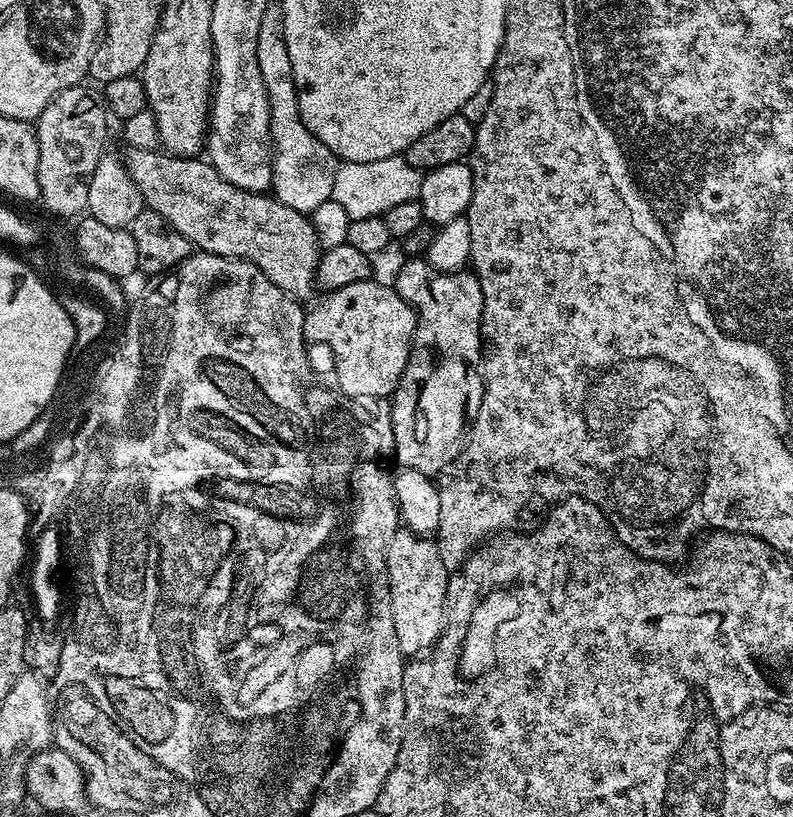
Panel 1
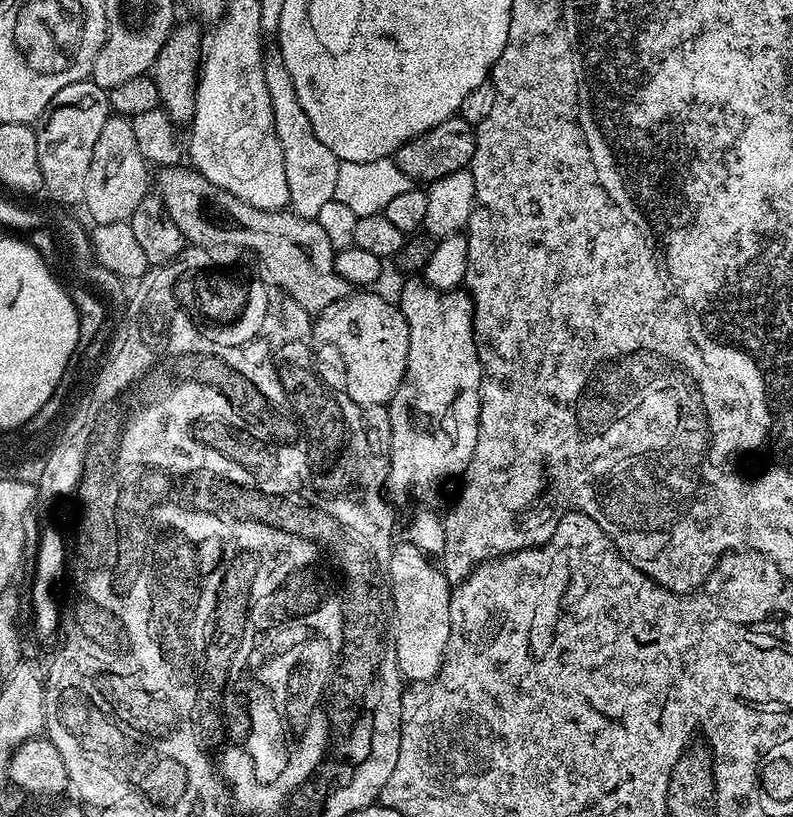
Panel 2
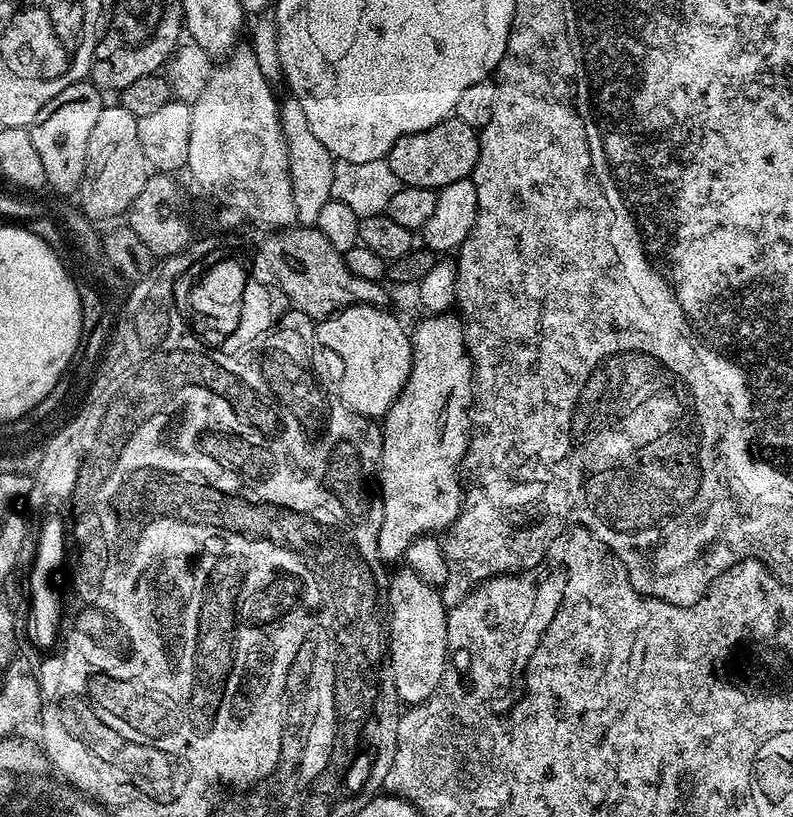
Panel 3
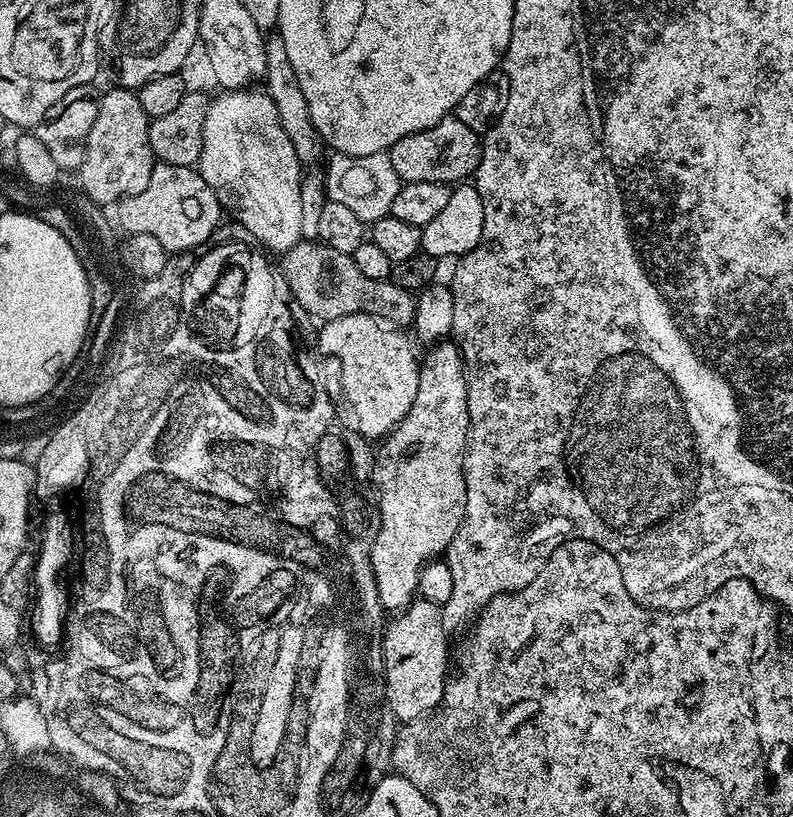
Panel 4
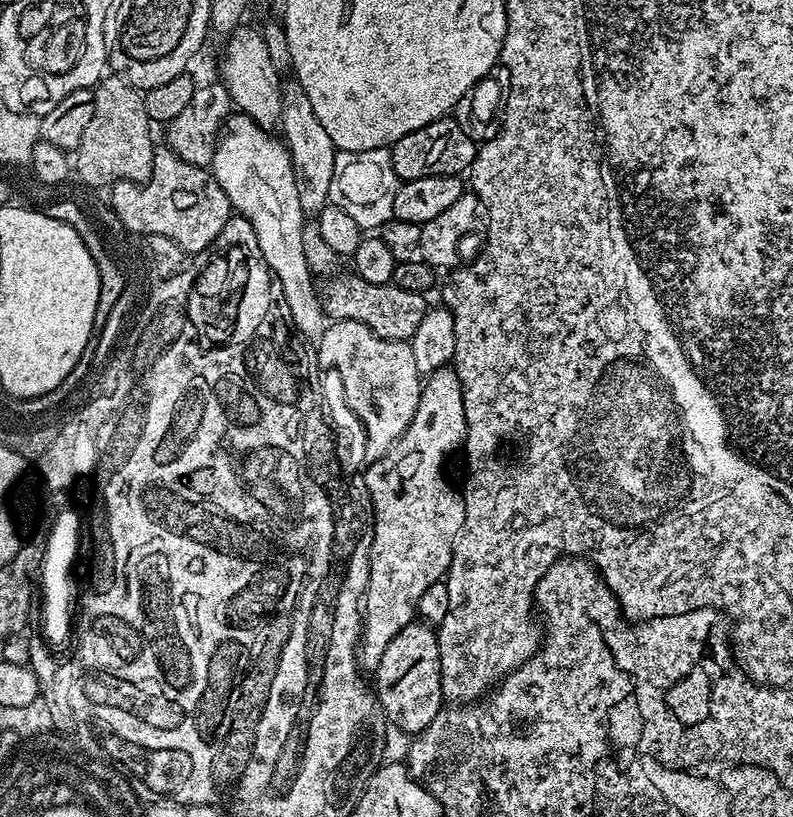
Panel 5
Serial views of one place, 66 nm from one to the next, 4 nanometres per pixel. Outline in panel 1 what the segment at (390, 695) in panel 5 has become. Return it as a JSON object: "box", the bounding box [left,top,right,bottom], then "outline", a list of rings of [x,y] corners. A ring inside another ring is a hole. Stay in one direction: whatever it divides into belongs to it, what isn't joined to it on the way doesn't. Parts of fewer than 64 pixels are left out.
{"box":[386,526,450,657],"outline":[[[403,526],[397,528],[394,538],[390,538],[390,546],[386,546],[386,570],[398,646],[405,657],[419,657],[427,653],[444,632],[450,570],[442,566],[442,554],[438,554],[435,539],[418,536]]]}

